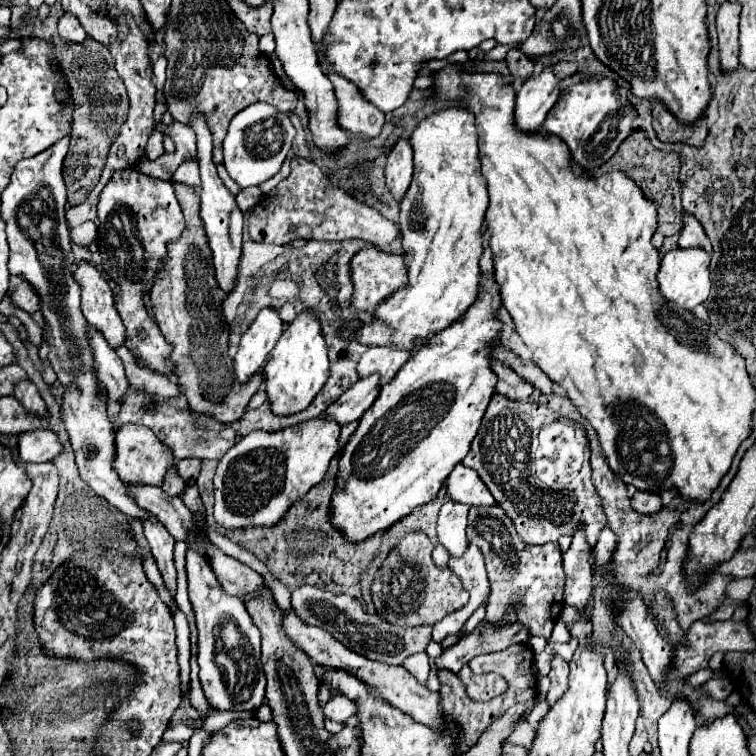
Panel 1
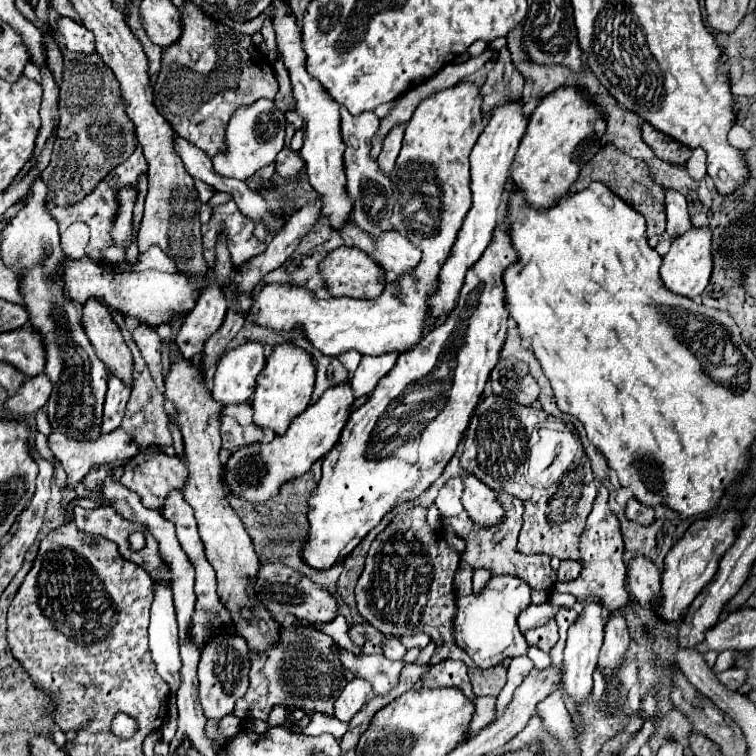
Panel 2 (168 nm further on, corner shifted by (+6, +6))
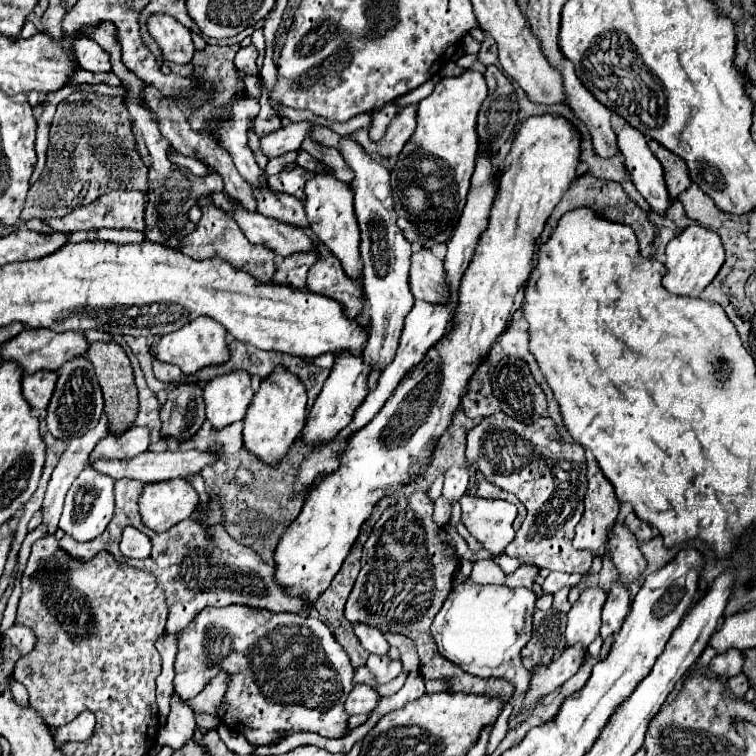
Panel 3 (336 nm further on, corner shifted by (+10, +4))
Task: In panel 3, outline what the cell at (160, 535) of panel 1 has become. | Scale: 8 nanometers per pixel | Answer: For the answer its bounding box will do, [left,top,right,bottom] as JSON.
[158,692,196,748]

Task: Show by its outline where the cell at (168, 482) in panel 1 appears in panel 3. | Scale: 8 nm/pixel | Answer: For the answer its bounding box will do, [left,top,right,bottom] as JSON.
[174,604,354,746]

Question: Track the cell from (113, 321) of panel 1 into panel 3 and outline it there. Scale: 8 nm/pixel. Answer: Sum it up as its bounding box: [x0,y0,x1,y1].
[86,342,138,432]

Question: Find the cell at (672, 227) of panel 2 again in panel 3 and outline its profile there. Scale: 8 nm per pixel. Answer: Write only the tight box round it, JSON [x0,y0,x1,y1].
[616,126,672,216]

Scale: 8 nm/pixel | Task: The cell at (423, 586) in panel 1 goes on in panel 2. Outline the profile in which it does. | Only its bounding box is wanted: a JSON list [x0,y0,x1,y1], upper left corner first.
[354,506,506,698]

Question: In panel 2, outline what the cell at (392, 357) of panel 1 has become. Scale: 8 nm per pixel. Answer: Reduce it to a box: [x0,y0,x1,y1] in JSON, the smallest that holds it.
[336,350,360,374]

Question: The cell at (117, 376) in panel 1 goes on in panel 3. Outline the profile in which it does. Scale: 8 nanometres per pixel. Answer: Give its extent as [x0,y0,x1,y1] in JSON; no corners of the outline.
[42,414,110,534]

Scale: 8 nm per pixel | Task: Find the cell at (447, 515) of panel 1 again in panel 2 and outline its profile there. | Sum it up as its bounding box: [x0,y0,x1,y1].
[436,478,464,516]

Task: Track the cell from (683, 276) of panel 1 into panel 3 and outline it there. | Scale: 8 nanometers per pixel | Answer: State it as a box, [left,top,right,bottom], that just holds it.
[662,224,724,296]

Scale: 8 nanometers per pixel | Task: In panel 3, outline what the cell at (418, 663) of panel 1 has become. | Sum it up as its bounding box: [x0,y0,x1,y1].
[354,624,390,656]

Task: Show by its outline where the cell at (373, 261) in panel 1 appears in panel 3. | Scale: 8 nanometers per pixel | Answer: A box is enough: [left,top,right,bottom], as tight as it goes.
[308,252,364,316]

